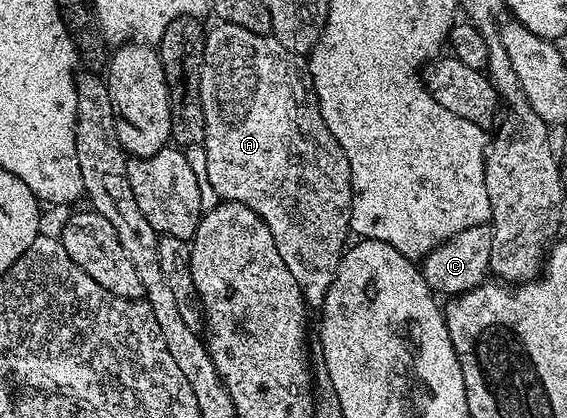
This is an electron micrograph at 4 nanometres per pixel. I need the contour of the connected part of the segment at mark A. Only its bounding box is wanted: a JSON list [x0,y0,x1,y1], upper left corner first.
[200,22,352,310]

